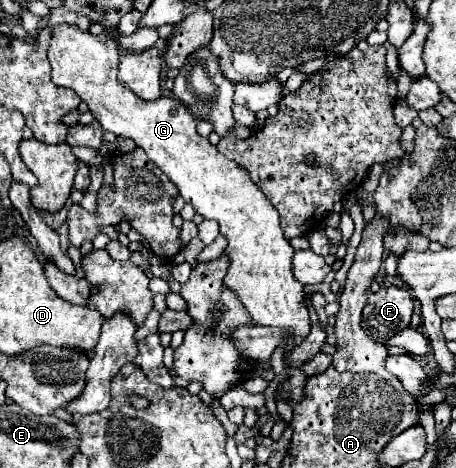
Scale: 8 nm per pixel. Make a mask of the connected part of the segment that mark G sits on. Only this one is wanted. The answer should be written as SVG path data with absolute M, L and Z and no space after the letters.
M58 25L52 31L48 59L52 65L52 81L74 89L78 97L88 103L94 119L100 121L104 131L130 137L146 151L148 159L170 177L186 203L206 219L216 219L220 223L220 235L228 241L224 249L224 255L228 257L224 285L238 295L252 317L252 325L286 329L280 349L284 349L284 371L288 373L288 379L278 383L276 401L286 401L292 407L304 401L308 375L302 367L290 367L288 357L292 349L308 337L310 315L304 305L304 285L296 281L292 273L294 247L282 235L278 213L266 195L252 183L244 169L234 161L228 161L196 131L194 117L178 99L158 97L154 101L144 101L118 81L120 55L114 39L106 35L94 37L80 31L76 25Z

